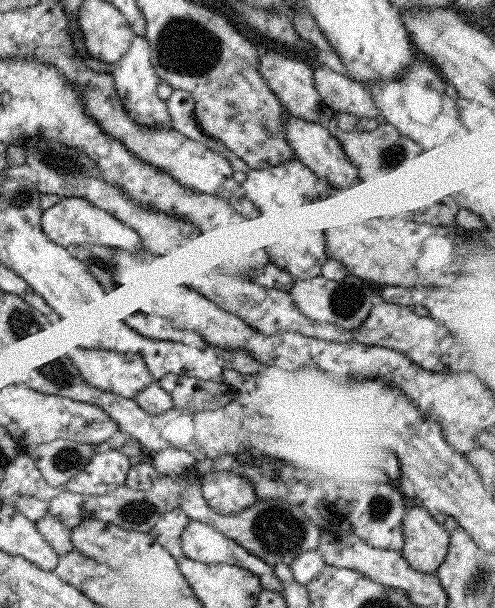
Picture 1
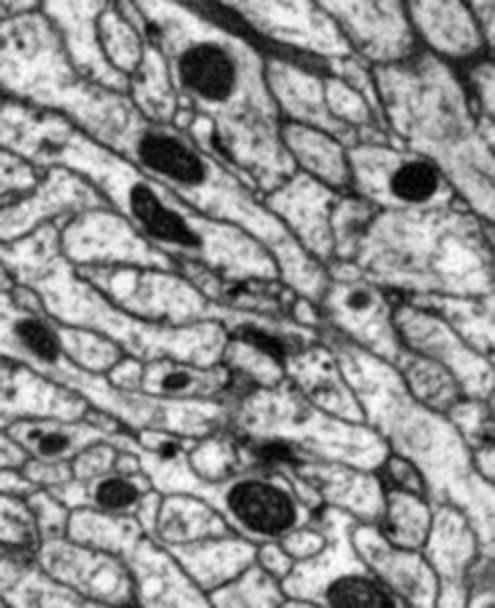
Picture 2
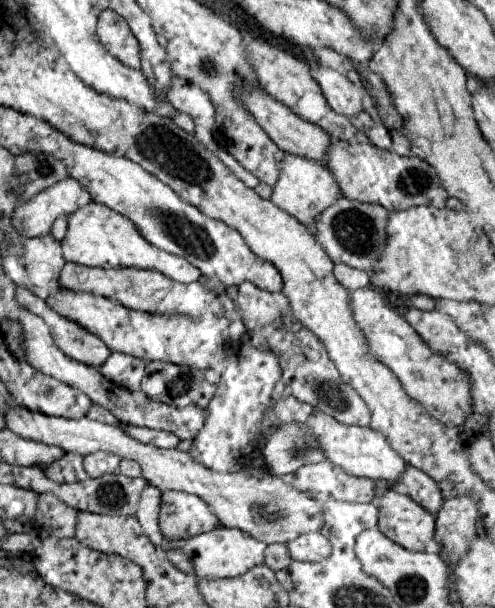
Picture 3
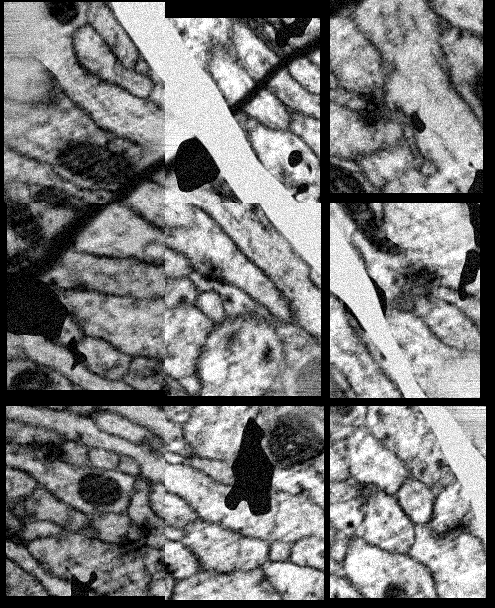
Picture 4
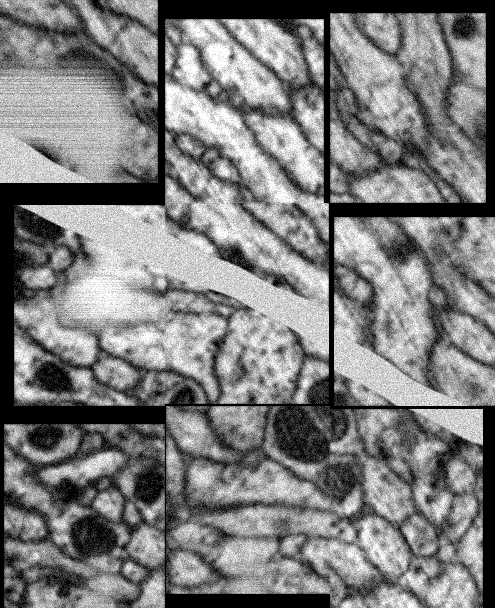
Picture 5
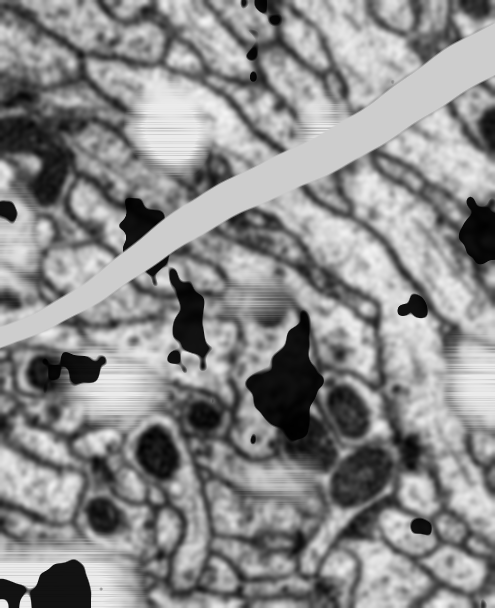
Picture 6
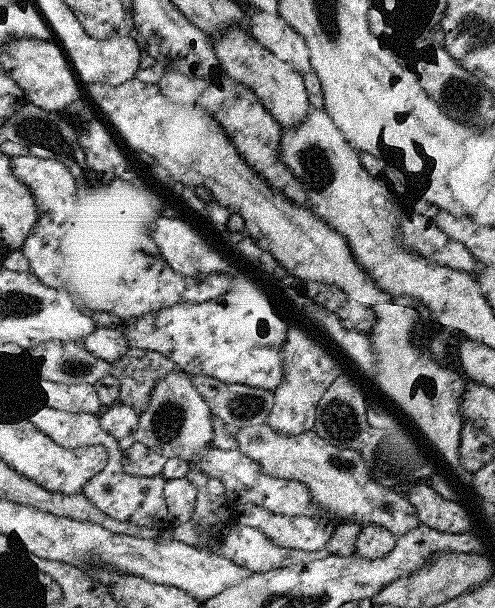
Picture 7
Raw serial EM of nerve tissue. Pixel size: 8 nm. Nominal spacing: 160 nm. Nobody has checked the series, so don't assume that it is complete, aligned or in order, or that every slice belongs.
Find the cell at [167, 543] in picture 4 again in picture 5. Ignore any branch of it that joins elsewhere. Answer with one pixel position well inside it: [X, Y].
[186, 570]

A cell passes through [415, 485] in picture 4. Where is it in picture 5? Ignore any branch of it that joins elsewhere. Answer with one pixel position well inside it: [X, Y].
[423, 540]

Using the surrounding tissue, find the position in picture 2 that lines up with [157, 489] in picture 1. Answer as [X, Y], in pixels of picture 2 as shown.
[140, 471]

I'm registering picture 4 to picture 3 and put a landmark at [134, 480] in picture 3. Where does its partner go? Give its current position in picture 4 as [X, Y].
[129, 476]

